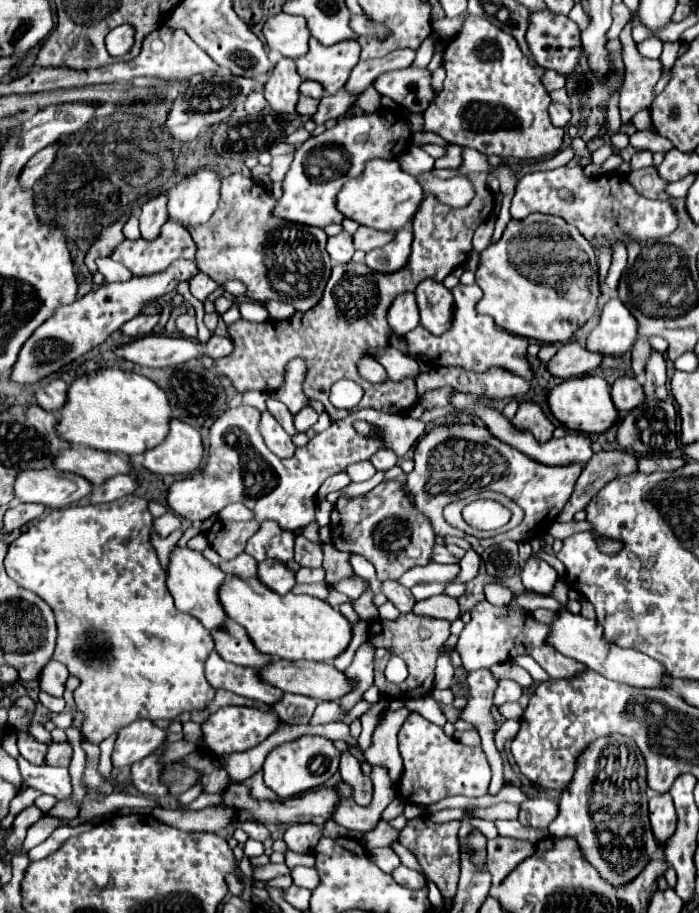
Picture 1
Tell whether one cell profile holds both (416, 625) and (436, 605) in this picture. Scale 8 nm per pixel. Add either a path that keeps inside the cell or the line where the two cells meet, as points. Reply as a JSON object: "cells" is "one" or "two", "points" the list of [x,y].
{"cells":"two","points":[[413,613],[417,614],[418,616],[430,616],[430,618],[448,620],[451,624]]}

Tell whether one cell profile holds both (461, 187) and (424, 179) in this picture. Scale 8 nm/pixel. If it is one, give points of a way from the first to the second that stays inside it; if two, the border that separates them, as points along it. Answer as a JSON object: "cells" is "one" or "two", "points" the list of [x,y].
{"cells":"one","points":[[451,184]]}

